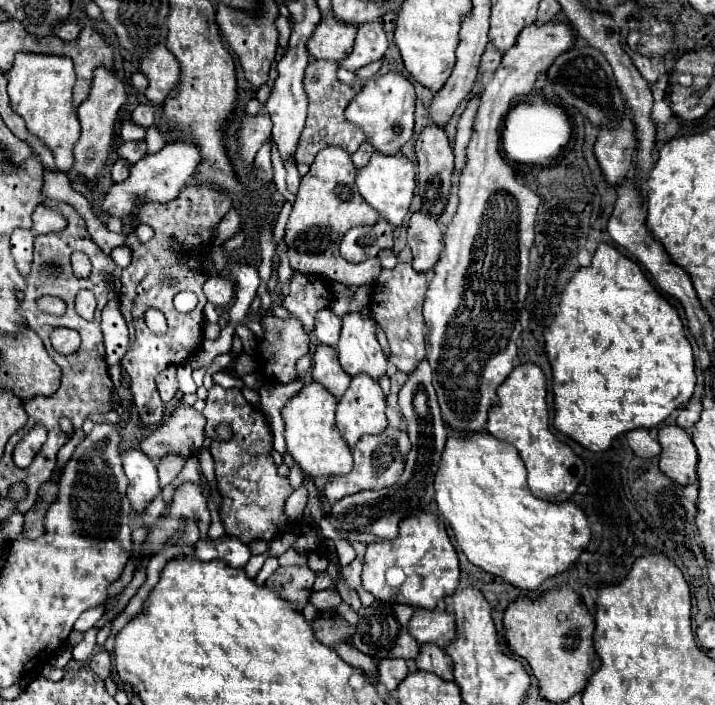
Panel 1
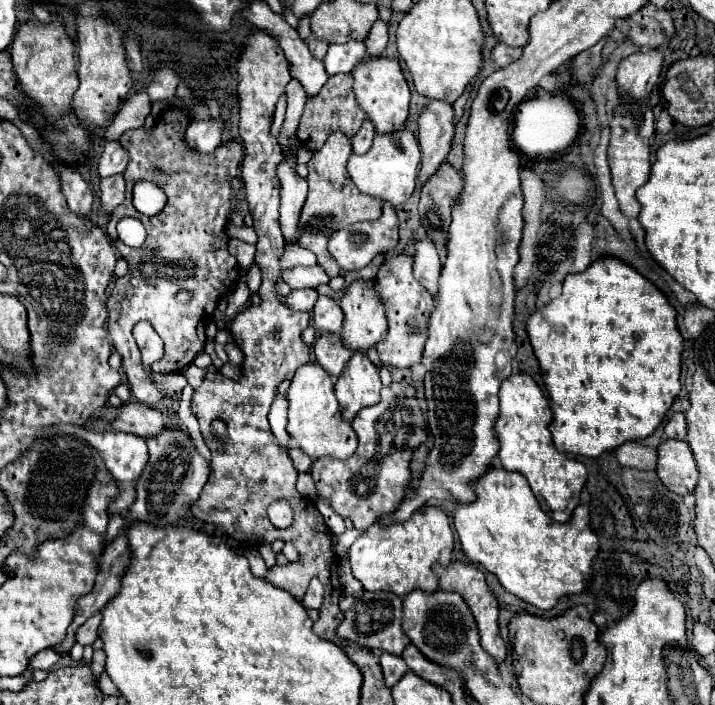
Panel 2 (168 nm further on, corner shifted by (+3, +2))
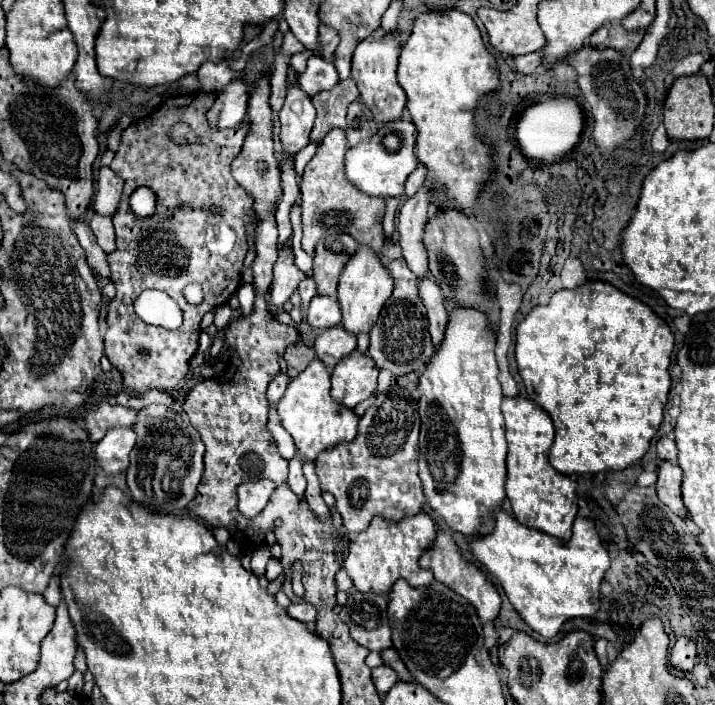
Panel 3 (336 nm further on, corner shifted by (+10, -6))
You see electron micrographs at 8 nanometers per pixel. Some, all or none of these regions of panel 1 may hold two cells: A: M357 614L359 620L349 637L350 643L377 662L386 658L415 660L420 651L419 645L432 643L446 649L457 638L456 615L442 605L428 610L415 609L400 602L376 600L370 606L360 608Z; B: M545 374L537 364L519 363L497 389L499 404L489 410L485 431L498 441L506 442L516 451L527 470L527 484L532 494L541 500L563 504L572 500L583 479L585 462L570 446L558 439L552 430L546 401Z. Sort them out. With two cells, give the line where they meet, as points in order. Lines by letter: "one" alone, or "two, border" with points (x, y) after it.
A: two, border (415, 609), (408, 621), (408, 630), (419, 644)
B: one

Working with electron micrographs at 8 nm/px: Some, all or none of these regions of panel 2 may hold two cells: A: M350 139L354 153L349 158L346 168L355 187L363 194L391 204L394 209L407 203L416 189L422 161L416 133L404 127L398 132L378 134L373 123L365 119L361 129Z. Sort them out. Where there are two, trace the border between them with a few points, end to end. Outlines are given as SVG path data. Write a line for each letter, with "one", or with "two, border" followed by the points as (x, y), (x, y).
A: two, border (376, 133), (370, 146), (364, 153), (353, 153)

